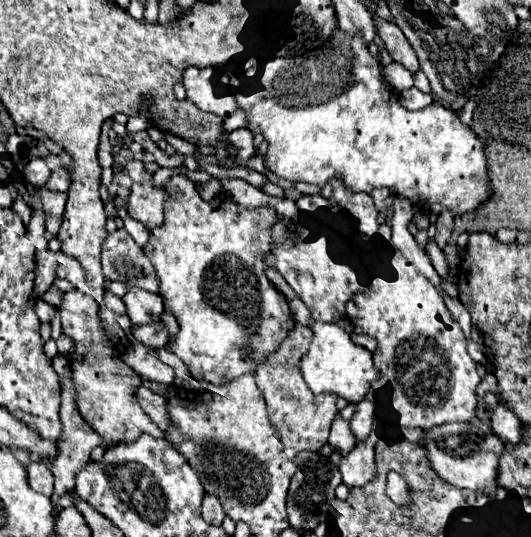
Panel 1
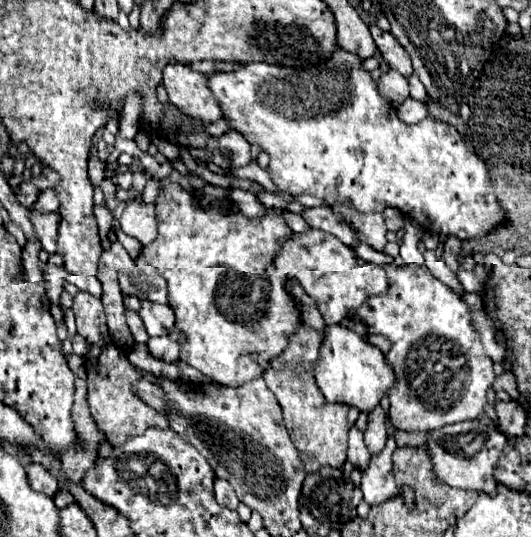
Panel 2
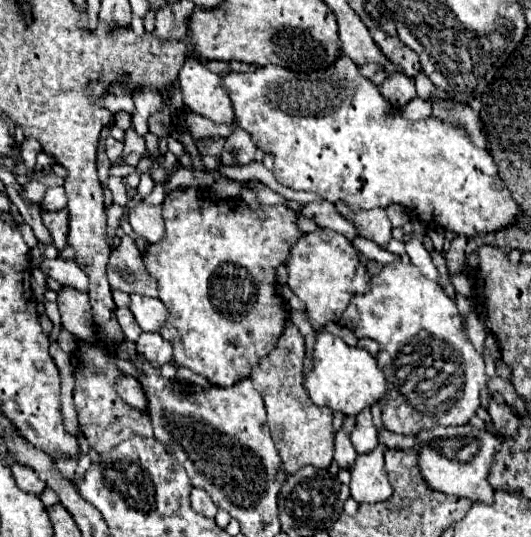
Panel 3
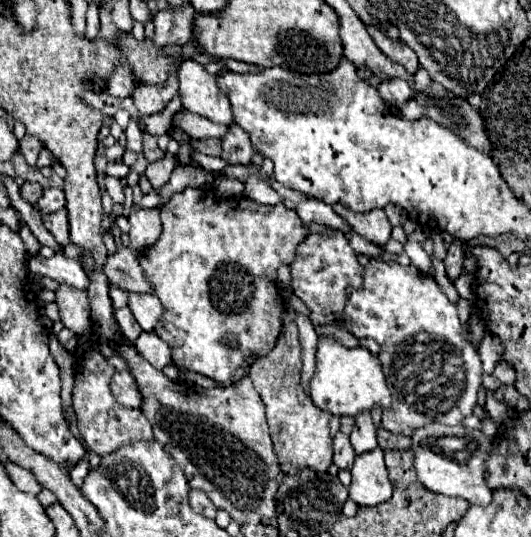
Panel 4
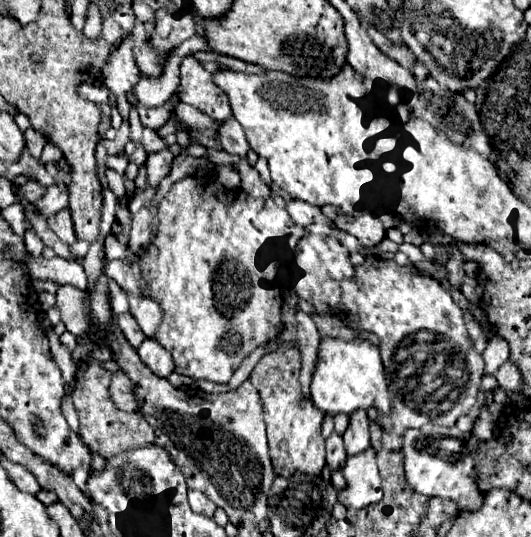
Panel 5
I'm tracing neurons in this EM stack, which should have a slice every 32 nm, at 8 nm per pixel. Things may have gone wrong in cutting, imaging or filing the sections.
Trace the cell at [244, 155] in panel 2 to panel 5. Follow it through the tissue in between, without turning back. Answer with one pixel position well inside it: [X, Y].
[234, 141]

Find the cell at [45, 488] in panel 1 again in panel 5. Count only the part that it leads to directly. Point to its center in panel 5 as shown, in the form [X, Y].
[23, 478]

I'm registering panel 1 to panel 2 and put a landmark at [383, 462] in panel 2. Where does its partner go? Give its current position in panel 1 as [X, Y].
[366, 450]

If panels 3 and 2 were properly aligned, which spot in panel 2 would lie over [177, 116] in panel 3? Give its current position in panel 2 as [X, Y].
[163, 117]

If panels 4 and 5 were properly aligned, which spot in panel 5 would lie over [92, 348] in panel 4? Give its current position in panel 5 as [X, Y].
[93, 353]

